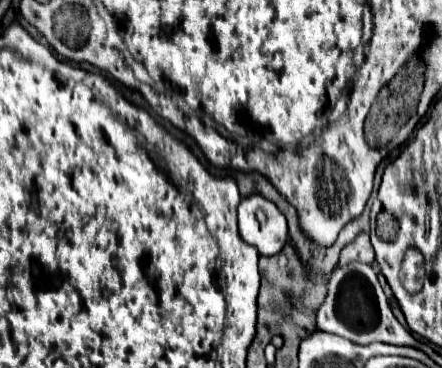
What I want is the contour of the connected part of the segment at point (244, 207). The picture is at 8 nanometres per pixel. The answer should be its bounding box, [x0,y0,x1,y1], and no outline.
[239,195,289,255]

